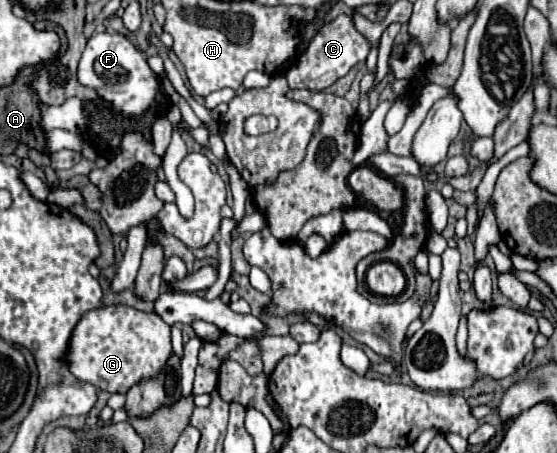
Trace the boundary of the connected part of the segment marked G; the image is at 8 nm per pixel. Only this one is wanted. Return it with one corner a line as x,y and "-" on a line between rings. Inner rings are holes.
103,306
83,314
77,322
63,362
81,382
89,382
109,394
127,394
141,380
157,378
171,354
171,326
155,312
141,312
129,306

